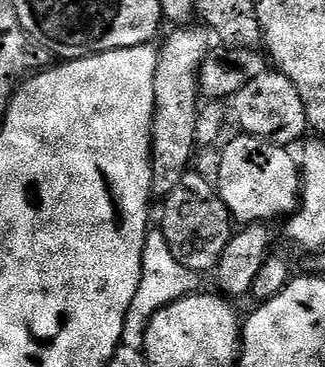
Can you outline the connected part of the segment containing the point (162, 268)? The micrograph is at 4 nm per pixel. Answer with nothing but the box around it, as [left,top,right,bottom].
[123,230,196,348]

